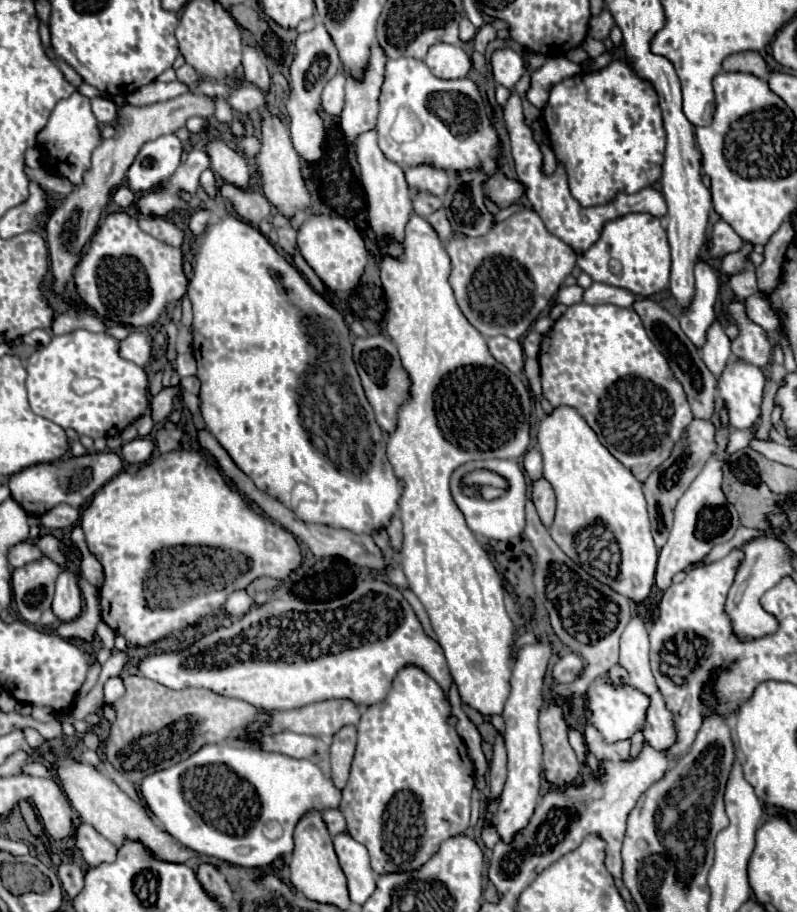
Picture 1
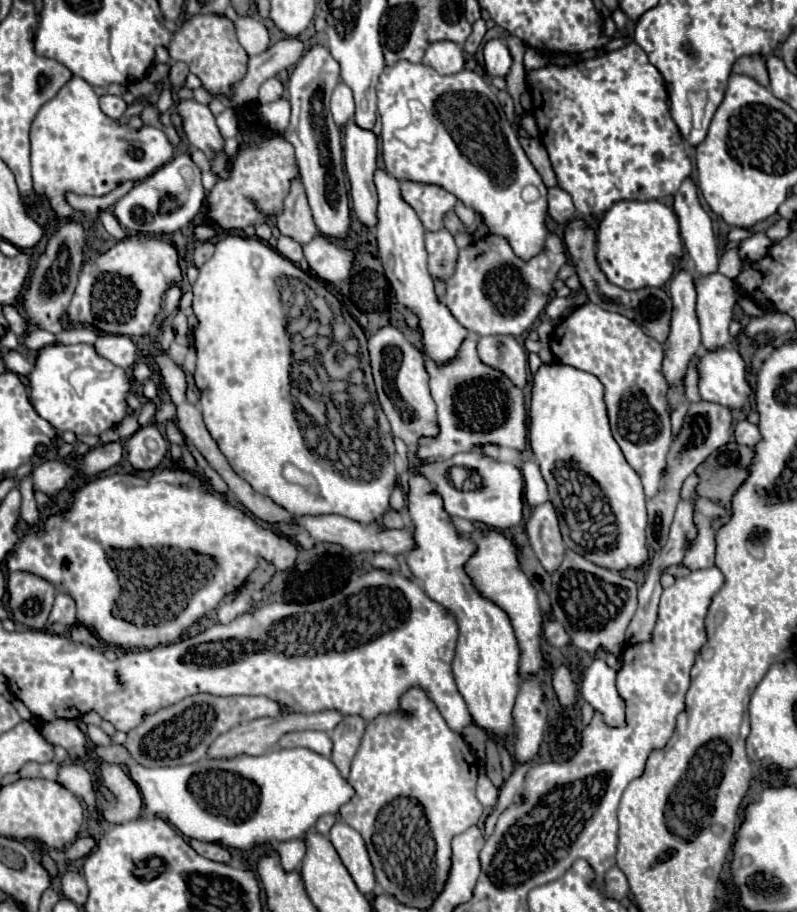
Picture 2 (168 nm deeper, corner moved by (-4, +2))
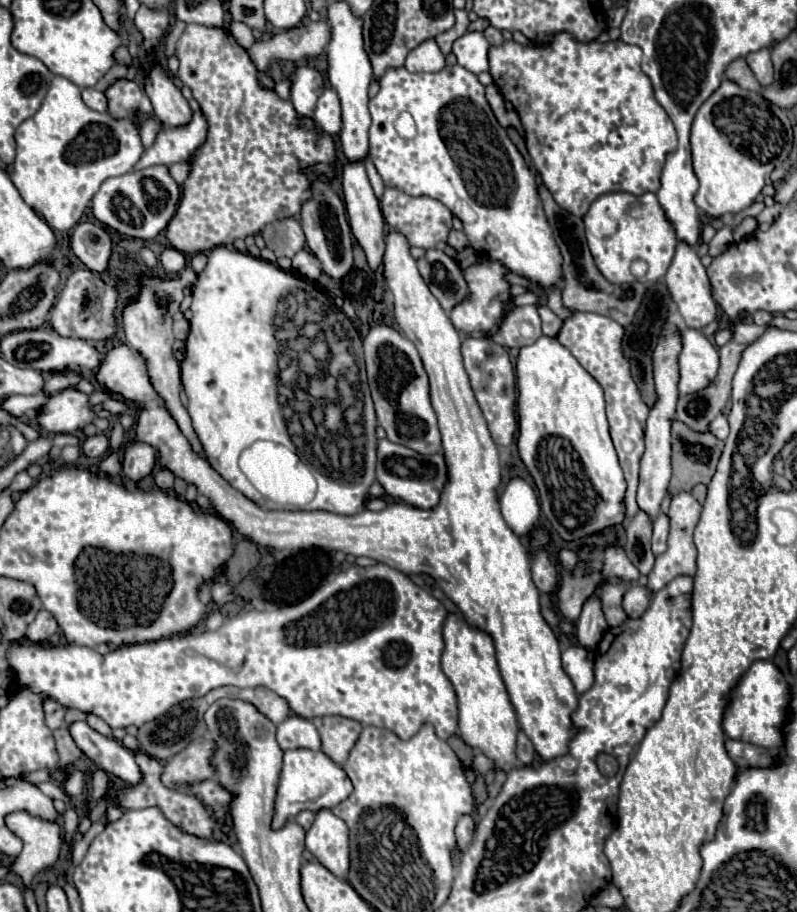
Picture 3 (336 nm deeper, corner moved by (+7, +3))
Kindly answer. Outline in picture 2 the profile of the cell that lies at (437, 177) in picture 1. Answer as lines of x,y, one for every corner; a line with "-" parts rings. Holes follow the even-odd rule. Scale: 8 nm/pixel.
412,180
402,182
402,198
416,210
426,230
440,230
442,216
456,204
456,196
442,186

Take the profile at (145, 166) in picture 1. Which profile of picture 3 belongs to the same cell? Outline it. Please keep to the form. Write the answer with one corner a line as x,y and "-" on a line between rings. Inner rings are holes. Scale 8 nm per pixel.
55,77
39,111
27,121
23,121
17,129
17,155
13,163
13,173
9,171
9,177
21,193
23,201
33,207
35,213
39,213
51,229
69,231
81,221
85,207
89,205
101,183
109,177
119,177
131,171
141,159
141,155
143,145
139,129
133,121
117,121
109,113
97,113
89,109
83,103
81,89
75,83
65,77

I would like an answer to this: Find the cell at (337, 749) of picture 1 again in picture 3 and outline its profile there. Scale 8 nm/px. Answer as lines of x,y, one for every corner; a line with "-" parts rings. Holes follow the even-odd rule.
323,717
319,725
323,753
329,755
335,763
343,765
359,733
361,733
359,721
347,717

